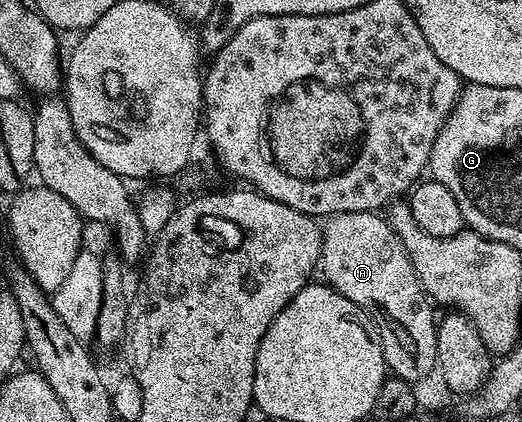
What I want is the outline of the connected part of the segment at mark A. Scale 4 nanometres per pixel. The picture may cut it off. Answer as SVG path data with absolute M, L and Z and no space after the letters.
M370 210L366 212L346 212L345 214L331 215L322 226L322 248L320 249L318 270L321 275L324 273L323 281L327 283L327 285L331 286L333 290L338 291L342 296L346 296L346 300L354 303L371 321L372 318L376 321L377 327L375 326L375 329L378 331L380 346L384 350L385 367L387 367L395 377L414 383L421 381L423 377L436 370L436 327L438 325L438 318L437 315L432 315L432 309L434 309L433 303L430 301L428 295L425 294L422 284L414 272L414 264L410 264L410 256L406 256L406 248L402 248L402 240L398 240L398 236L390 228L387 217Z

